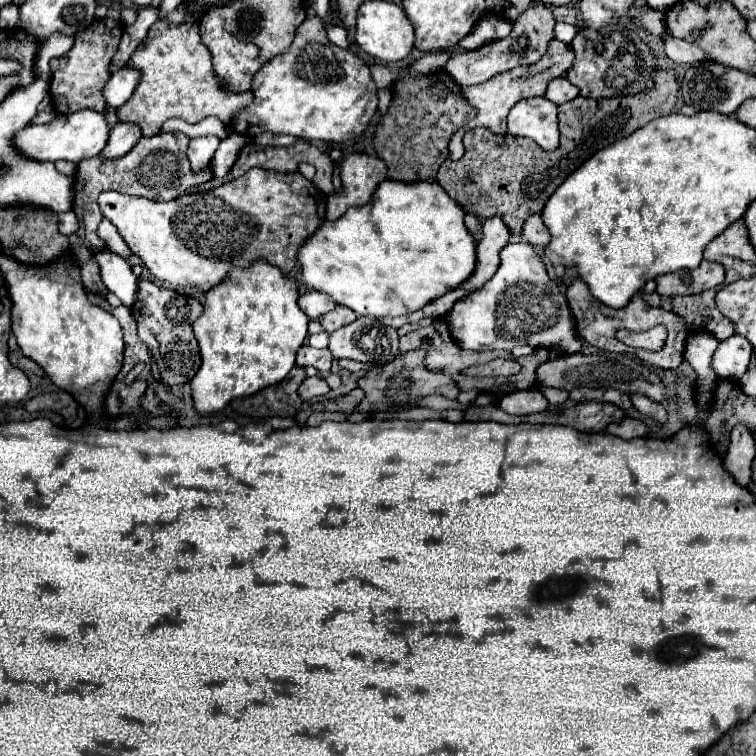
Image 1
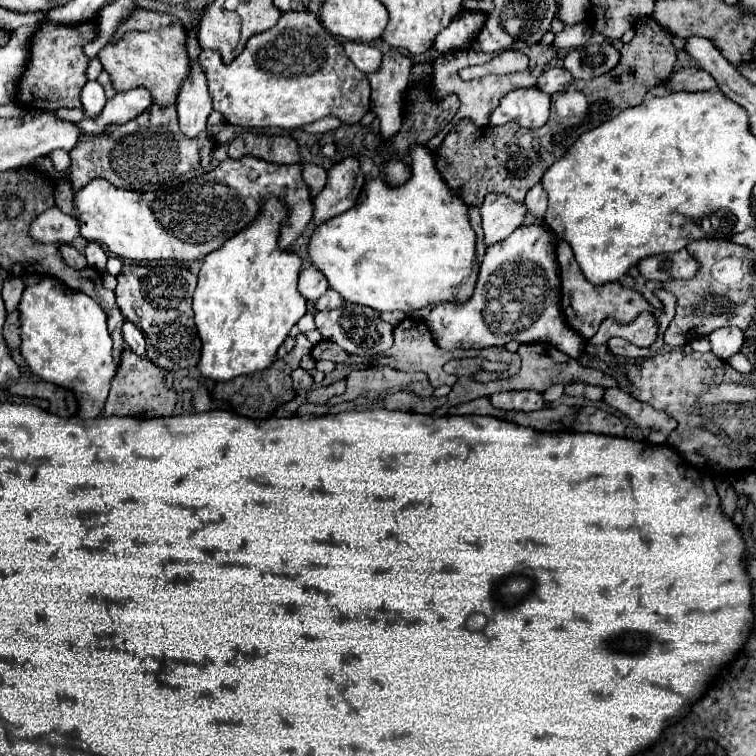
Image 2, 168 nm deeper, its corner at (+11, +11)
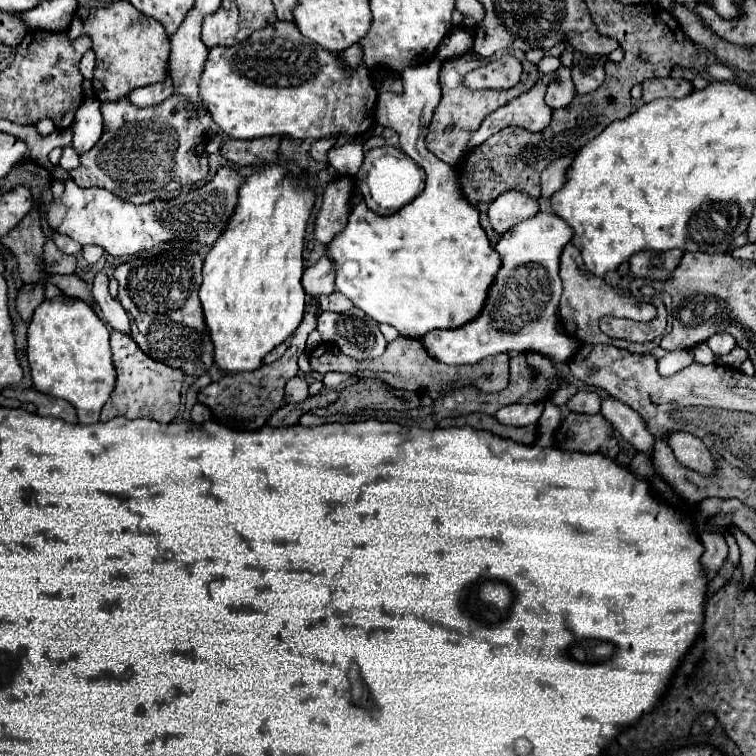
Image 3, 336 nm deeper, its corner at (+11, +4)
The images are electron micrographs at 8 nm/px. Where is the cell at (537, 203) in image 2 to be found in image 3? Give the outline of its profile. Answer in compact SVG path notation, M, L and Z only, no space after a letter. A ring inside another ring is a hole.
M571 155L569 159L559 159L557 163L553 163L553 167L549 167L549 171L545 171L545 175L541 175L541 199L549 199L555 191L563 187L563 177L567 167L571 165L571 159Z

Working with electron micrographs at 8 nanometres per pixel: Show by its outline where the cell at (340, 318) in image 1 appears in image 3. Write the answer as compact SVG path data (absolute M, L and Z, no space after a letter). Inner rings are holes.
M333 291L331 295L325 295L319 299L319 309L321 311L335 311L335 313L343 313L349 311L353 305L349 303L349 299L345 295L341 295L339 291Z

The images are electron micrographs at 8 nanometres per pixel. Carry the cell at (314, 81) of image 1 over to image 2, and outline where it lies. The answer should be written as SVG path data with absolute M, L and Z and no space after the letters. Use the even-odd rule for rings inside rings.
M285 12L269 32L259 32L247 40L243 52L231 62L223 64L217 50L201 52L201 68L209 80L213 106L233 126L241 128L299 128L311 124L327 114L337 116L343 124L357 124L371 106L371 86L367 76L347 58L343 44L329 36L319 24L317 16L305 12Z

